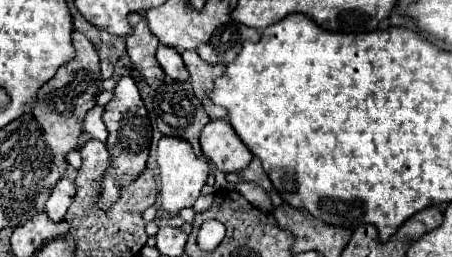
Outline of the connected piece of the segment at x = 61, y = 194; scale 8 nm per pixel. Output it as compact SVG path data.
M63 177L63 179L55 185L51 197L47 199L45 213L49 215L49 219L51 219L51 221L63 221L63 217L65 217L69 205L71 205L71 201L73 201L73 197L75 197L75 183Z

